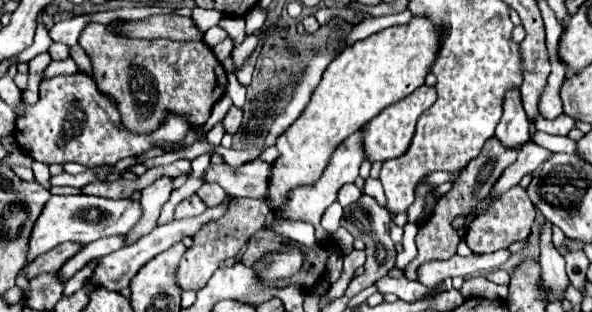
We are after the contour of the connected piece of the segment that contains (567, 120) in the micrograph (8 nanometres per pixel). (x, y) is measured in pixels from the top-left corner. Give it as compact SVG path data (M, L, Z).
M562 113L555 120L537 120L537 130L547 132L547 134L557 134L557 136L567 136L567 132L575 127L575 121L568 115Z

